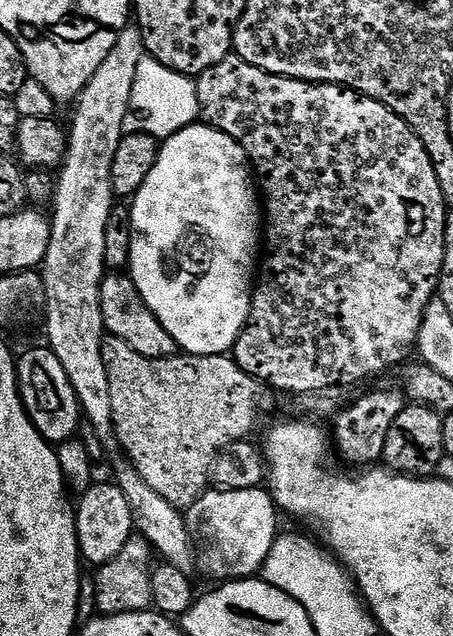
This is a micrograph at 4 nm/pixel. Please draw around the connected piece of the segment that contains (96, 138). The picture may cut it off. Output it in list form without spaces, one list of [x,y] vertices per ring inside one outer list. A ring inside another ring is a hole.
[[[125,27],[120,32],[114,49],[110,49],[106,61],[98,65],[98,73],[90,77],[90,81],[75,100],[76,116],[72,119],[72,131],[70,127],[68,135],[68,153],[58,171],[60,179],[58,175],[54,183],[54,206],[51,208],[53,211],[50,211],[52,232],[42,264],[44,288],[48,298],[46,343],[52,348],[58,361],[62,361],[62,369],[66,369],[70,385],[74,385],[83,418],[92,422],[101,445],[110,454],[117,454],[112,459],[112,471],[116,474],[114,482],[122,489],[130,505],[135,530],[163,562],[191,572],[194,567],[194,548],[181,508],[170,505],[166,497],[154,493],[154,489],[150,489],[150,485],[142,481],[136,466],[121,454],[120,441],[112,425],[108,365],[102,361],[100,352],[100,340],[106,334],[100,308],[100,283],[106,274],[106,225],[114,206],[110,169],[114,153],[125,134],[124,118],[130,105],[130,93],[134,89],[138,61],[145,57],[139,27]]]

